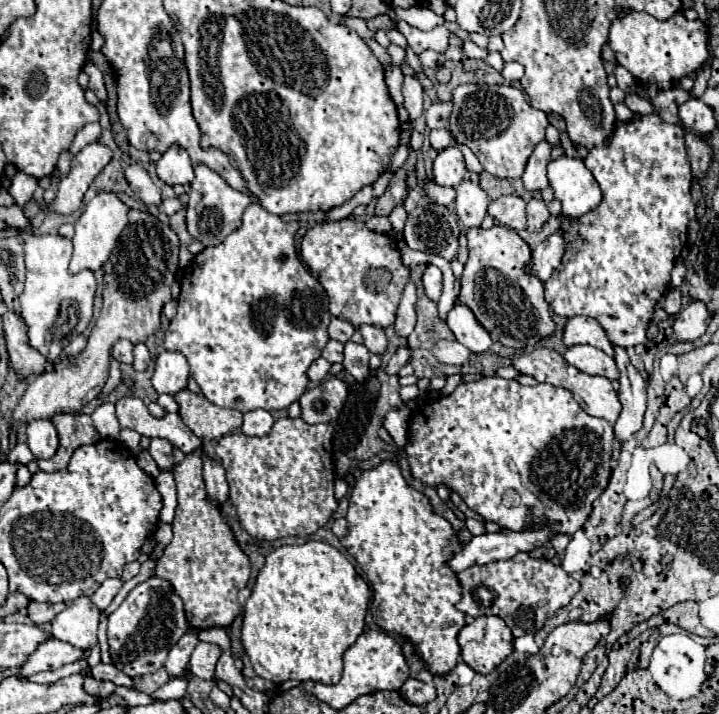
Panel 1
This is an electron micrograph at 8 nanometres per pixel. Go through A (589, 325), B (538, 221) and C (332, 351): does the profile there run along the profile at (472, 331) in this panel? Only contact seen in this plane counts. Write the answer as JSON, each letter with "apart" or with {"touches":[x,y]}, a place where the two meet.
{"A":"apart","B":"apart","C":"apart"}

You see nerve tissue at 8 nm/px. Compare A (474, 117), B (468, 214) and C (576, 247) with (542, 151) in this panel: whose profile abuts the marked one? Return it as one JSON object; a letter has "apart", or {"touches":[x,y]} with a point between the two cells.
{"A":{"touches":[529,156]},"B":"apart","C":"apart"}

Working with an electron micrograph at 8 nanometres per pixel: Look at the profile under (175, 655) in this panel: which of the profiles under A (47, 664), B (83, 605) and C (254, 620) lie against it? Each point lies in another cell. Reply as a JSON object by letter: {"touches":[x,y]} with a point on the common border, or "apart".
{"A":"apart","B":"apart","C":"apart"}

